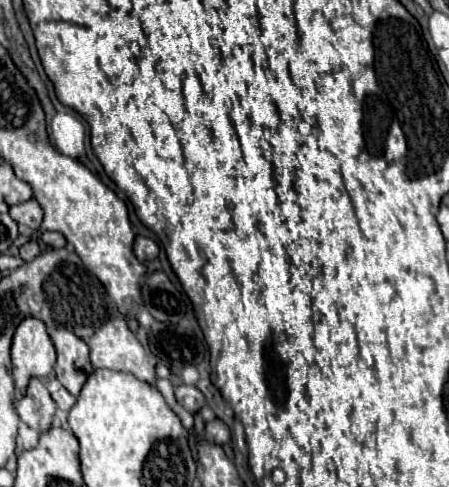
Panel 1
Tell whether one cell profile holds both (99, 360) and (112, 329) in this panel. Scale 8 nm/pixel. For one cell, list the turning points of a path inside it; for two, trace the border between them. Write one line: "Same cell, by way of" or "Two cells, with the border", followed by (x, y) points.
Same cell, by way of (115, 351)

